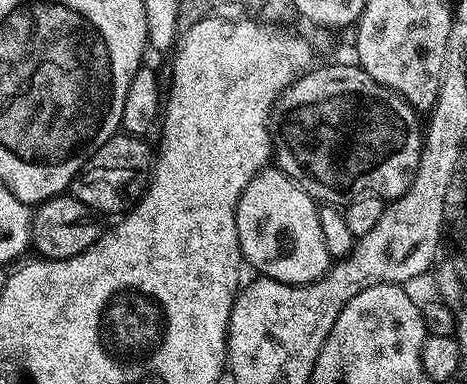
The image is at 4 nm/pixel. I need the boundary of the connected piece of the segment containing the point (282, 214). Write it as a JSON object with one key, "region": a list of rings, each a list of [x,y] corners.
{"region":[[[267,166],[246,186],[237,207],[239,246],[246,265],[267,280],[313,284],[331,268],[331,257],[319,226],[318,201],[276,166]]]}

